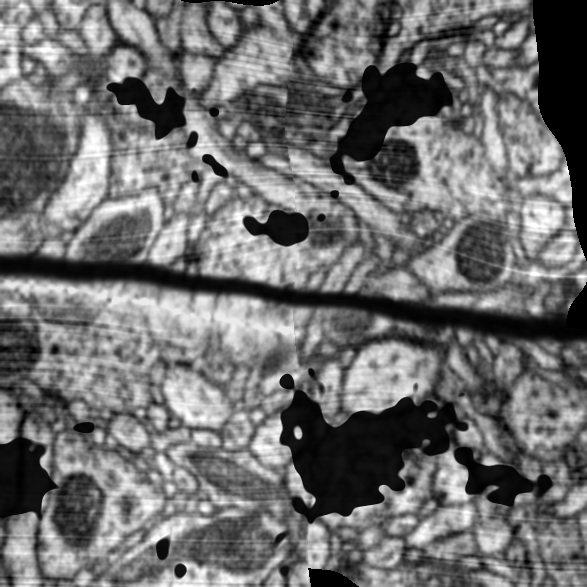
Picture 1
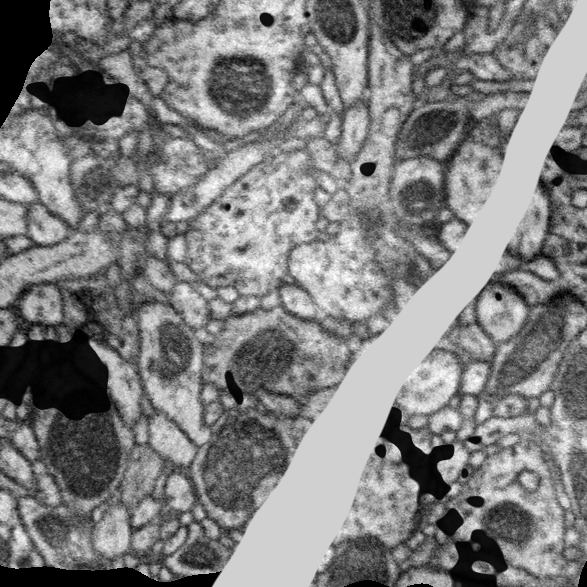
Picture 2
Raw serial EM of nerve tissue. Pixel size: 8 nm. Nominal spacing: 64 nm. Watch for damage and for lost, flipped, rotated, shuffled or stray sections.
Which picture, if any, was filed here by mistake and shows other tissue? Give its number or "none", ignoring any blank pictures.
none

